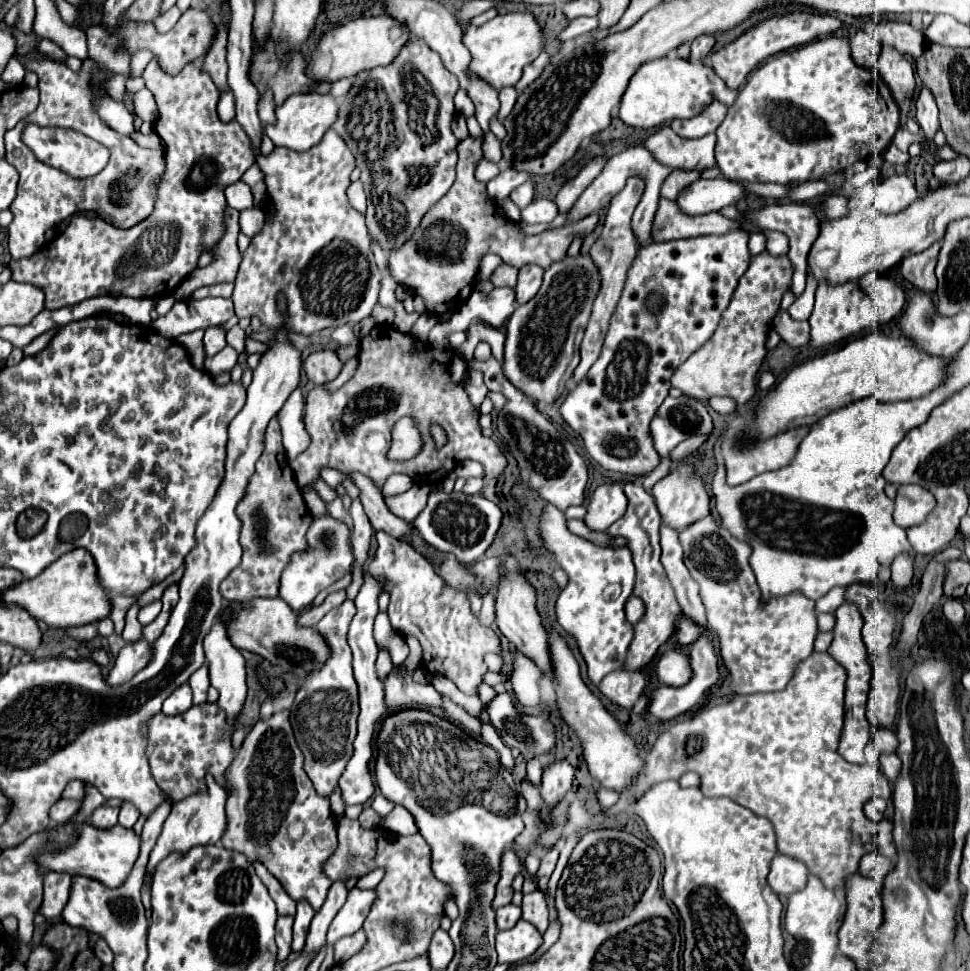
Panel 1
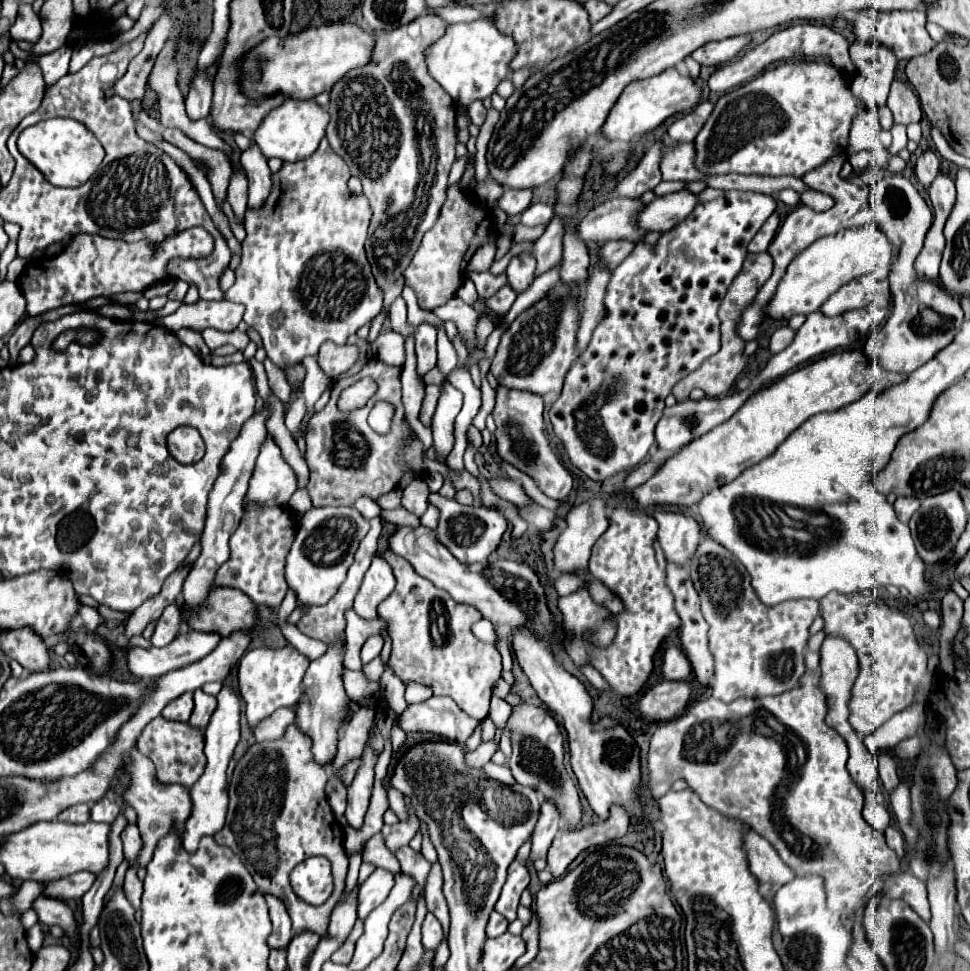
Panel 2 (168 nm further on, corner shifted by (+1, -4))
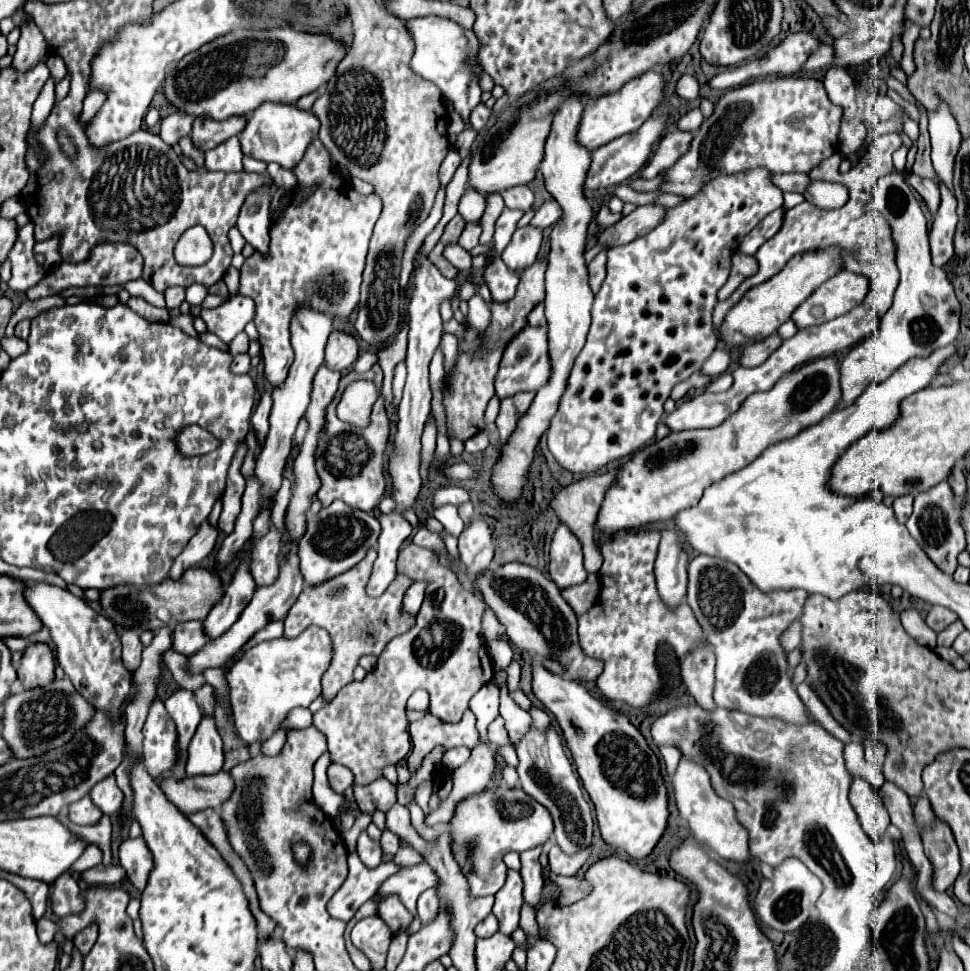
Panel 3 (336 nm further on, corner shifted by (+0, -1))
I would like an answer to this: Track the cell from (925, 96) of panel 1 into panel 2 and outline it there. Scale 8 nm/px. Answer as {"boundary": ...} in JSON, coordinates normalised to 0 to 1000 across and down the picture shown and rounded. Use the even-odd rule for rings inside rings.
{"boundary":[[[957,153],[953,156],[953,160],[946,162],[944,166],[944,172],[942,172],[942,180],[944,184],[953,191],[953,195],[959,193],[959,188],[963,186],[963,182],[969,178],[969,166],[967,162]]]}

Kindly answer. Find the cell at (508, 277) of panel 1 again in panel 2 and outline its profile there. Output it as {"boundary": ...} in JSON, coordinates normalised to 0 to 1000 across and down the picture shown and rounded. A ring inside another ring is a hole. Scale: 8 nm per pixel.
{"boundary":[[[487,279],[487,281],[482,281],[482,287],[491,294],[491,300],[493,300],[493,304],[495,304],[497,308],[507,306],[507,304],[522,291],[522,283],[520,283],[520,281],[513,283],[513,285],[509,285],[509,283],[503,281],[503,279],[497,279],[497,281]]]}

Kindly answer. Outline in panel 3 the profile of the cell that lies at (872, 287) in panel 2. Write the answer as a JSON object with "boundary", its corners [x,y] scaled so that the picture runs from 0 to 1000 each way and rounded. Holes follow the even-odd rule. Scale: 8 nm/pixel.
{"boundary":[[[867,278],[857,288],[846,292],[826,315],[820,319],[818,330],[822,338],[844,336],[863,325],[873,323],[890,311],[896,301],[894,284]]]}

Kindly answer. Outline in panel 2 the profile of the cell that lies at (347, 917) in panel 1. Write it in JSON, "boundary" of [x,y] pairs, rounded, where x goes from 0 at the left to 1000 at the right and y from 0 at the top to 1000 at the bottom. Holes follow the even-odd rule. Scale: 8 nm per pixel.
{"boundary":[[[388,895],[369,916],[369,944],[377,946],[379,940],[390,934],[406,913],[406,901],[398,895]]]}

